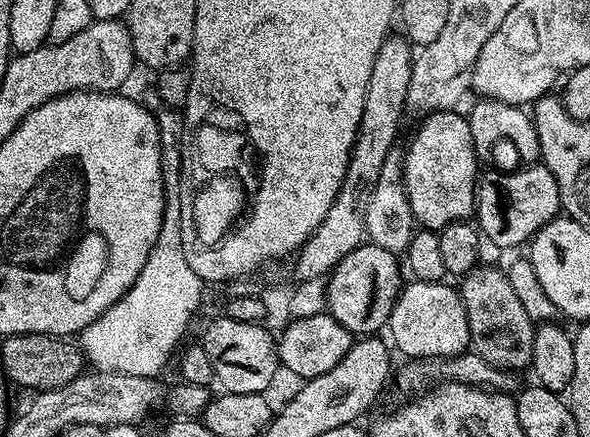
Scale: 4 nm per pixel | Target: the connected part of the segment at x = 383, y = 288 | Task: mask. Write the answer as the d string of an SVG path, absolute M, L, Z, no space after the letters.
M370 243L349 251L349 255L342 257L326 278L326 312L353 335L378 334L379 328L382 330L386 326L399 291L405 284L405 278L399 274L399 265L401 269L401 261L396 254Z

